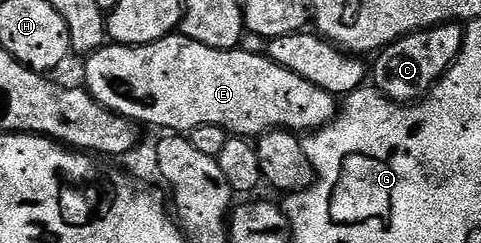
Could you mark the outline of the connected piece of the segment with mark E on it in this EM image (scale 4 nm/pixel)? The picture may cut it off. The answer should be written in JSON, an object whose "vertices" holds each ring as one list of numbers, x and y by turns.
{"vertices":[[181,34,137,46,111,43,85,57,84,87,108,110,139,126,151,124,154,128,166,128,162,130,170,134,189,134,196,126,220,126,238,138,257,138,275,130,310,134,334,121,340,104,331,92,312,86,312,82,300,78,300,74,292,74,292,70,284,70,269,55,242,51,216,50]]}

